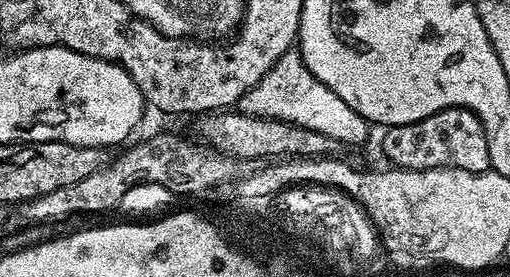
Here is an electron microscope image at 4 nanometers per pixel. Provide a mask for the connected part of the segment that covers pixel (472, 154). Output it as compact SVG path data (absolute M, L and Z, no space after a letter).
M467 107L444 109L408 125L385 128L382 134L382 151L391 159L393 166L407 171L423 171L437 167L455 167L465 171L489 171L490 154L484 125L476 113Z

